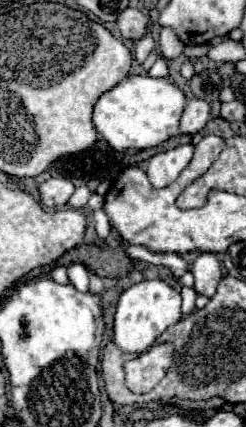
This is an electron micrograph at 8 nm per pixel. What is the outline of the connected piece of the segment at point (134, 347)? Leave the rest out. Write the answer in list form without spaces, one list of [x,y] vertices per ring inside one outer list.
[[[161,279],[141,281],[119,297],[117,313],[115,313],[115,339],[113,343],[125,353],[145,353],[157,337],[167,331],[173,323],[181,319],[181,295],[175,287]]]

